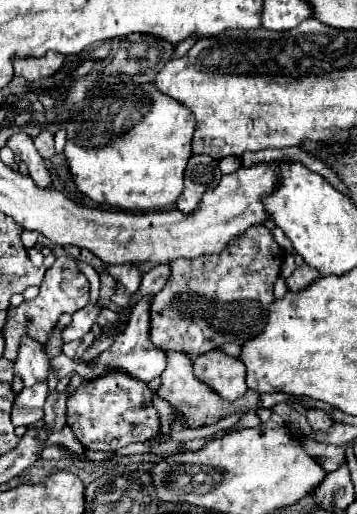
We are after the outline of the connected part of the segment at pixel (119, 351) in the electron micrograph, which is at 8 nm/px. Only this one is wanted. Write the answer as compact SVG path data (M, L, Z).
M139 298L139 302L135 304L135 310L131 310L127 330L125 330L123 334L117 334L113 346L111 346L109 350L105 350L105 352L97 358L97 366L95 366L95 368L89 368L87 363L75 363L71 358L61 352L51 361L51 367L55 375L59 379L62 379L70 373L70 371L75 370L75 372L81 374L83 378L93 380L93 378L105 374L107 370L119 368L119 370L123 370L123 372L127 372L127 374L131 374L131 376L135 376L135 378L139 378L139 380L143 380L143 382L151 382L153 378L157 378L157 376L165 370L165 366L167 366L167 352L165 352L163 348L155 346L155 344L151 342L151 338L149 338L149 332L151 332L149 320L151 320L151 316L147 314L147 306L151 306L151 298Z

